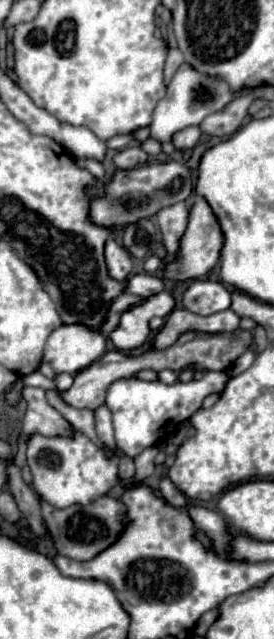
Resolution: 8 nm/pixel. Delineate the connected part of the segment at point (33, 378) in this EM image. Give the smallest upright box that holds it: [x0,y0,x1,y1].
[23,370,58,391]

